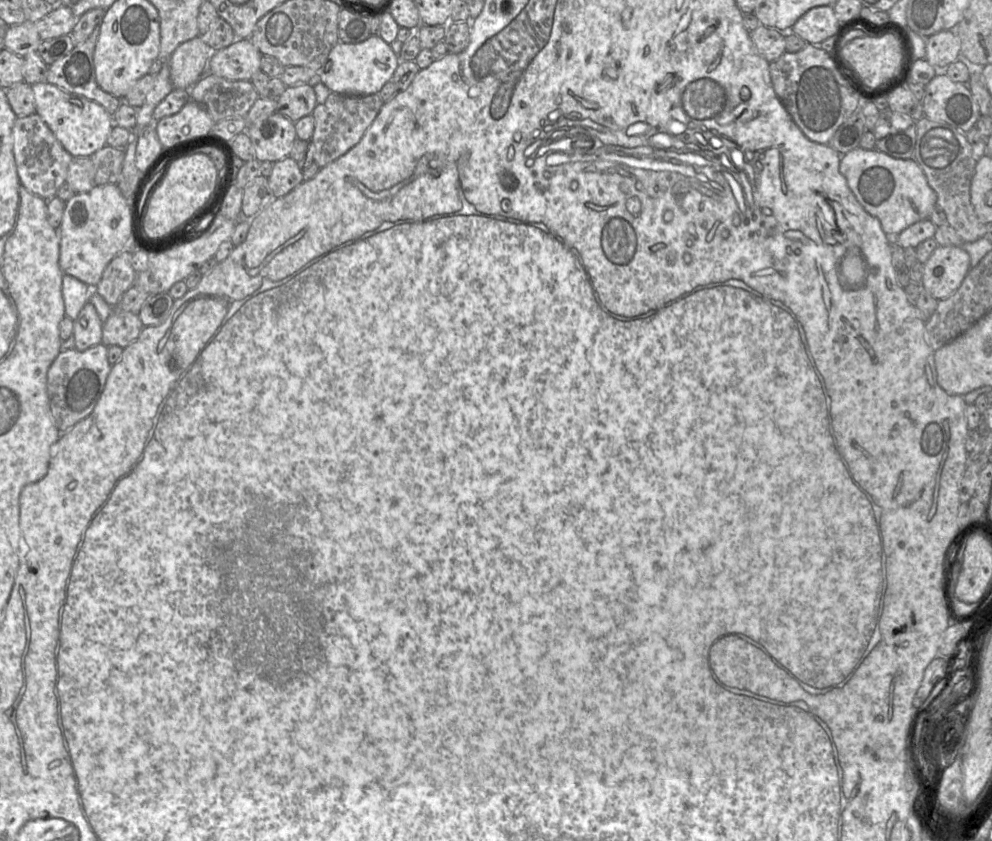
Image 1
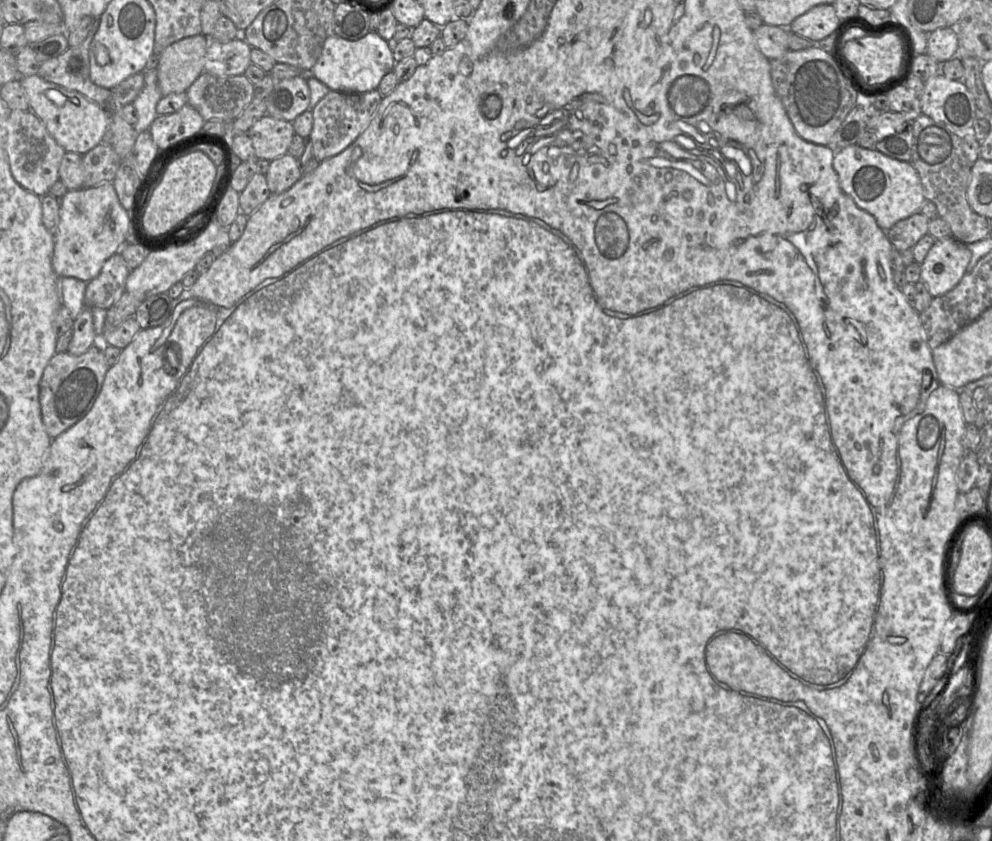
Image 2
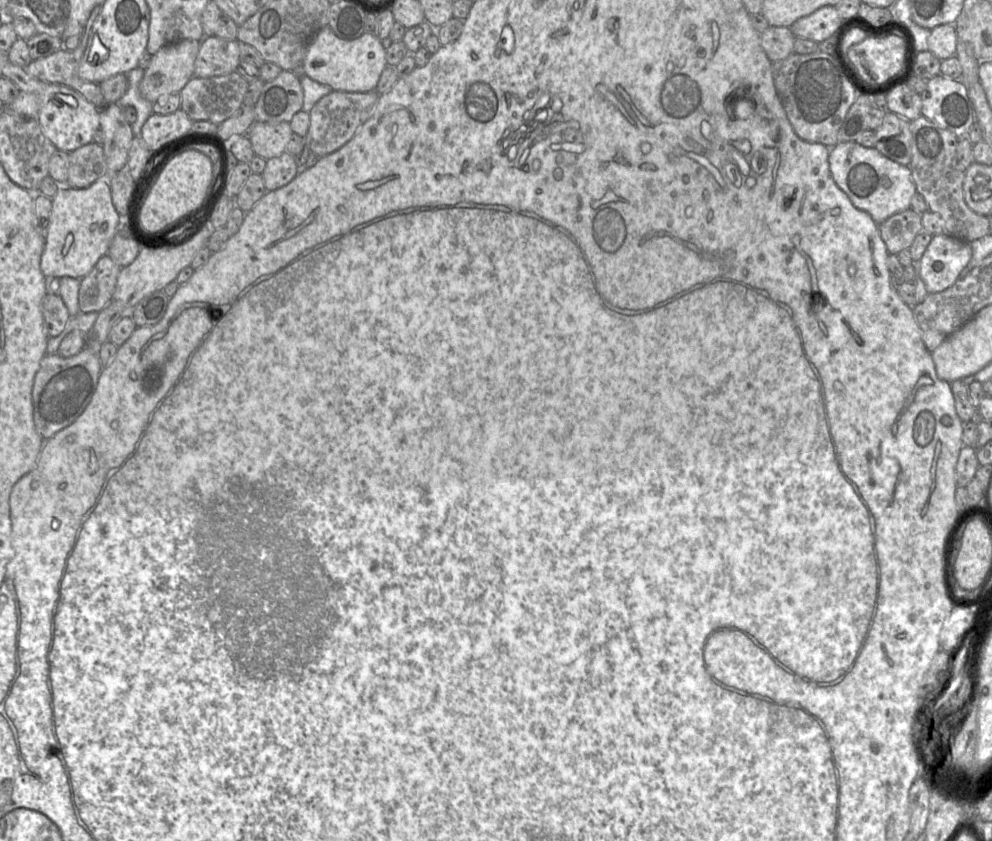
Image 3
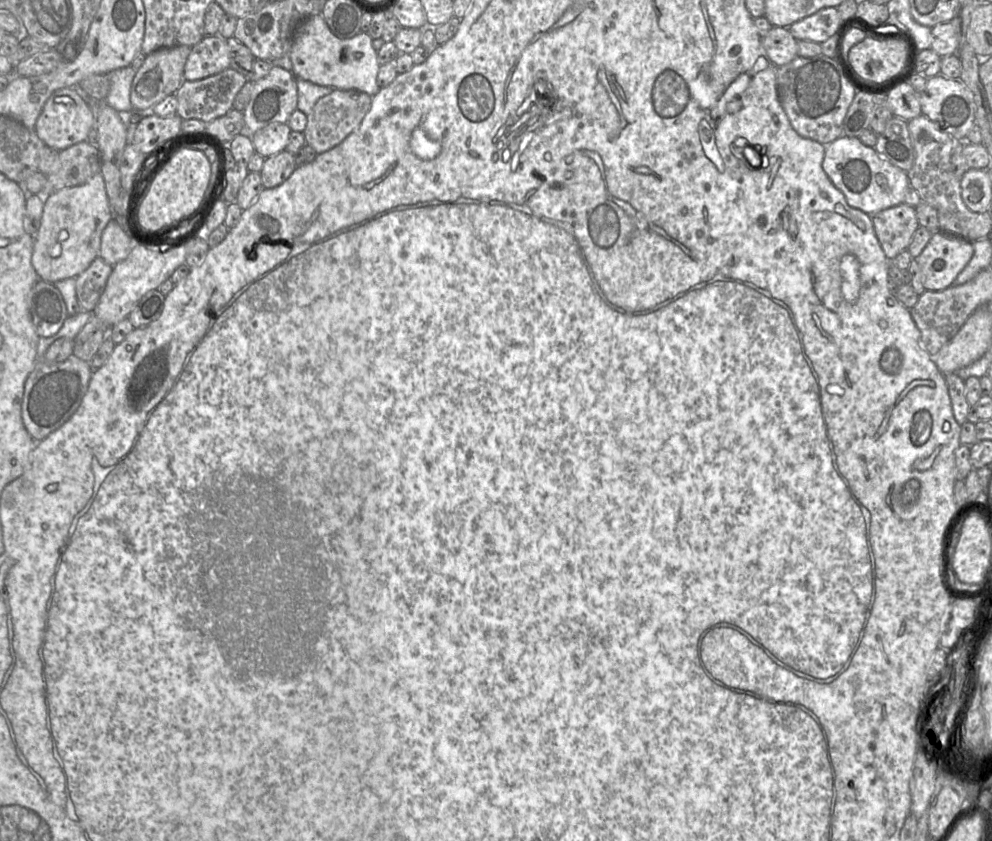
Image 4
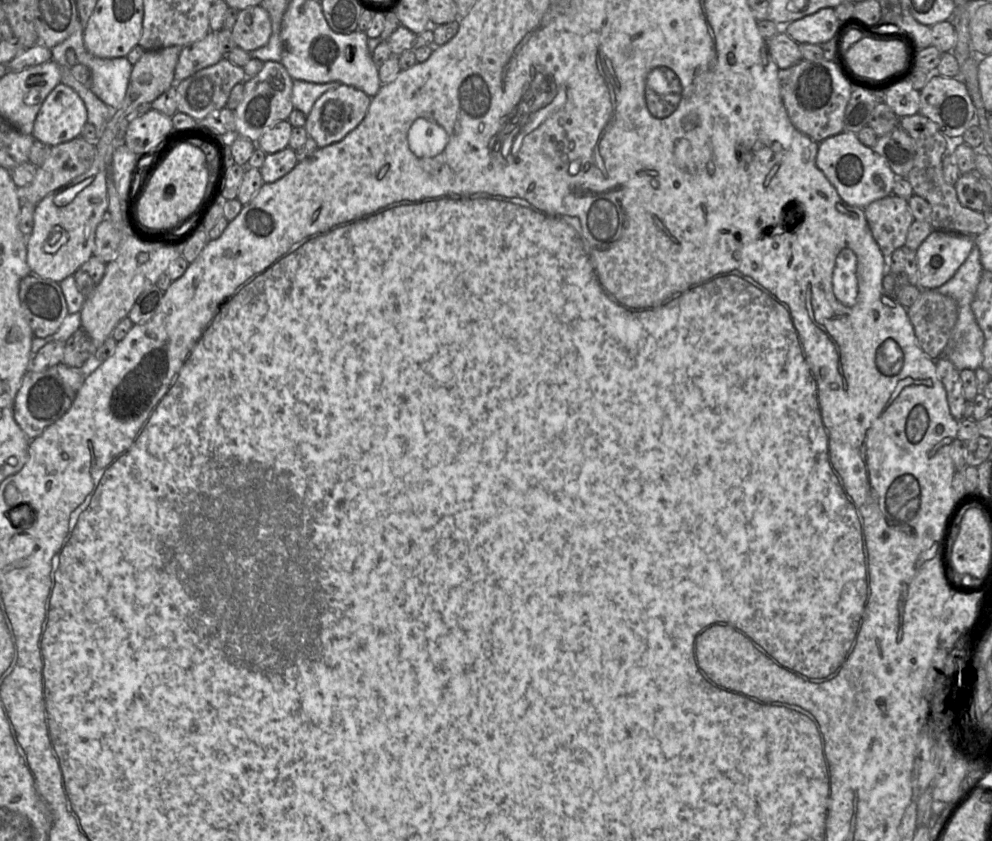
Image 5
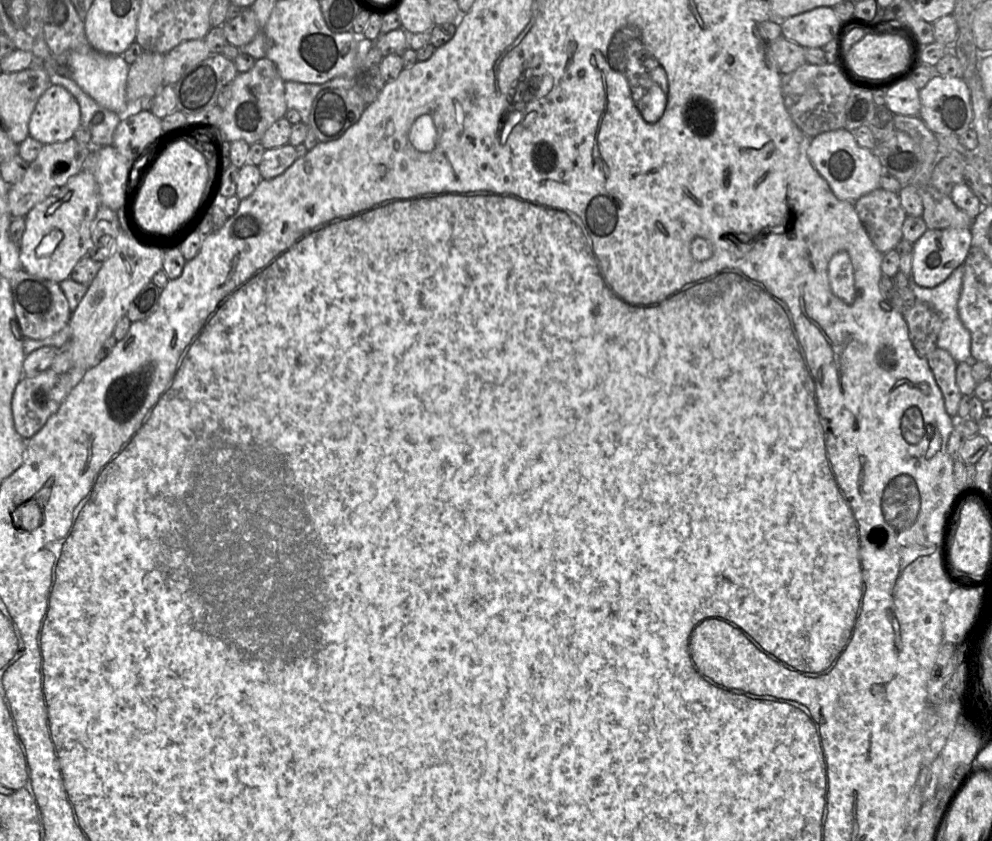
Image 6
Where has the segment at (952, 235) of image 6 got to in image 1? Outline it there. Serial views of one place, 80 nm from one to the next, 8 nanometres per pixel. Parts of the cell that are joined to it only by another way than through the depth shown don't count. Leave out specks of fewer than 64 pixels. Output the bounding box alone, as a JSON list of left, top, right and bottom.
[921,245,970,299]

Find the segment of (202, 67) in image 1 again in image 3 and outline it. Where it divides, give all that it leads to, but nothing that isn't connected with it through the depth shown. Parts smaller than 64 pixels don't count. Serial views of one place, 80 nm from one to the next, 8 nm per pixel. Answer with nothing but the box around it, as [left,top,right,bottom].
[139,40,200,104]

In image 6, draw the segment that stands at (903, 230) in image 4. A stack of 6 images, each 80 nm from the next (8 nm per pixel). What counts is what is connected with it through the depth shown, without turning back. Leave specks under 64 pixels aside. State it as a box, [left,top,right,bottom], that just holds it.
[854,187,907,254]

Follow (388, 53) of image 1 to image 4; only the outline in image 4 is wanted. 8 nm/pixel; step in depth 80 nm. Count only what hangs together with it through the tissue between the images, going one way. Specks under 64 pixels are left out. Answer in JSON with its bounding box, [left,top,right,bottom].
[289,14,380,96]

